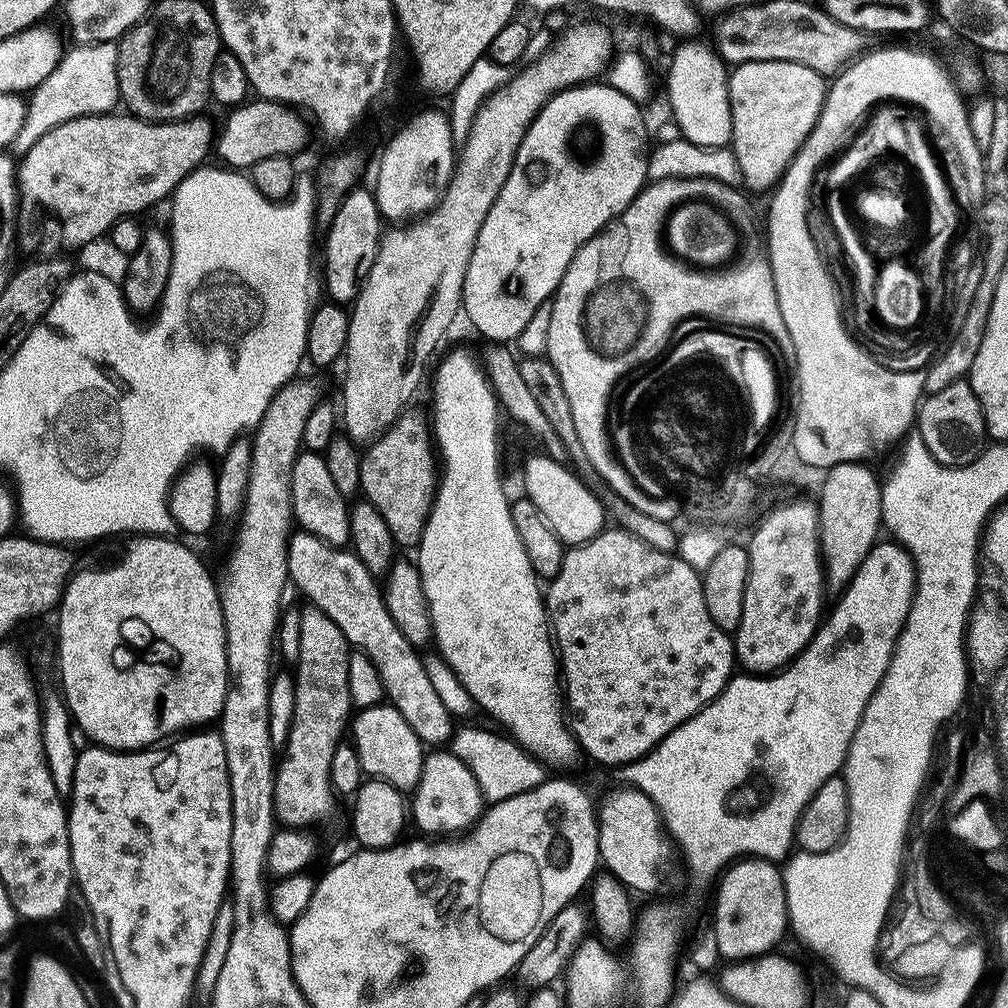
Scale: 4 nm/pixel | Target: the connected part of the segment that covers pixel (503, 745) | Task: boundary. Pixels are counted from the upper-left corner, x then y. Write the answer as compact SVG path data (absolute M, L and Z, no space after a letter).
M464 728L461 732L459 729L450 741L450 751L459 760L466 762L474 778L478 778L478 786L489 805L501 804L518 794L526 794L542 786L546 779L545 765L533 758L515 740L496 732L479 732L476 728Z

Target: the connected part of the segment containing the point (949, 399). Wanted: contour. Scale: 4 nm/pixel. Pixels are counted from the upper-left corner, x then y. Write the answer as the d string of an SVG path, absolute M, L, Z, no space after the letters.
M961 382L946 386L946 390L941 392L931 393L920 405L918 436L941 468L965 468L973 464L989 443L990 429L984 417L982 402L978 402L971 383Z

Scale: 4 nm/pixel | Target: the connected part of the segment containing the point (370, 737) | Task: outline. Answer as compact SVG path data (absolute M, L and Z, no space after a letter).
M388 707L363 709L351 721L350 740L362 762L365 777L381 780L394 786L399 792L412 794L420 785L426 745L418 738L418 734L414 734L414 730L410 730L406 718L402 718L399 707Z

